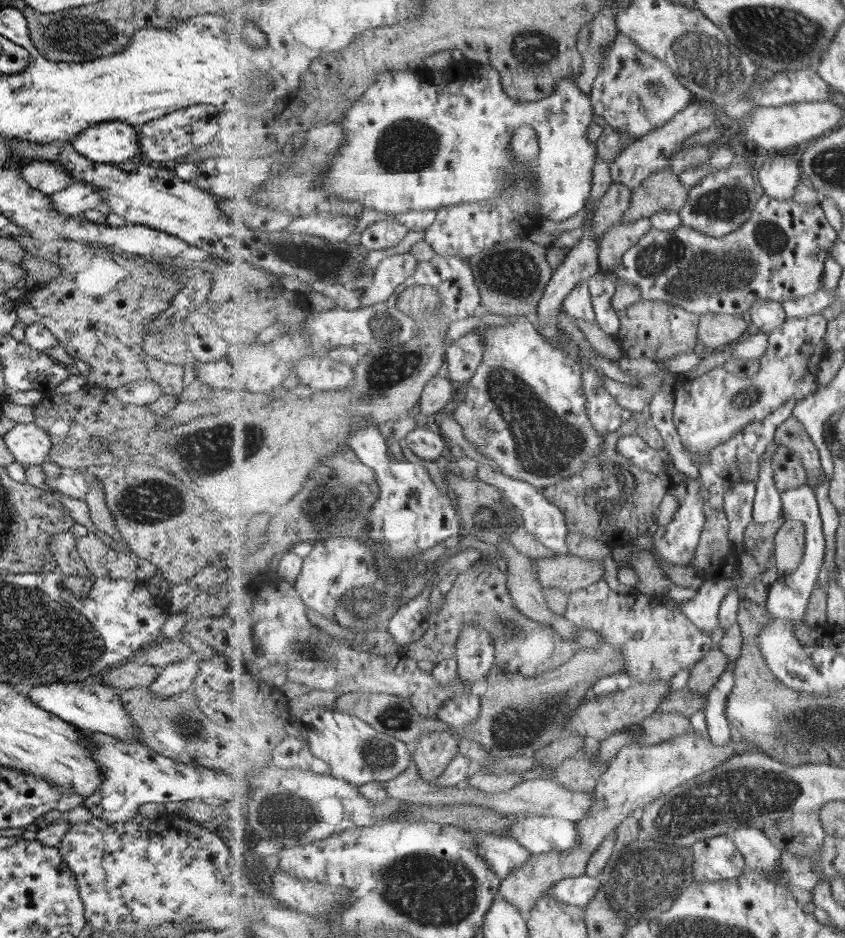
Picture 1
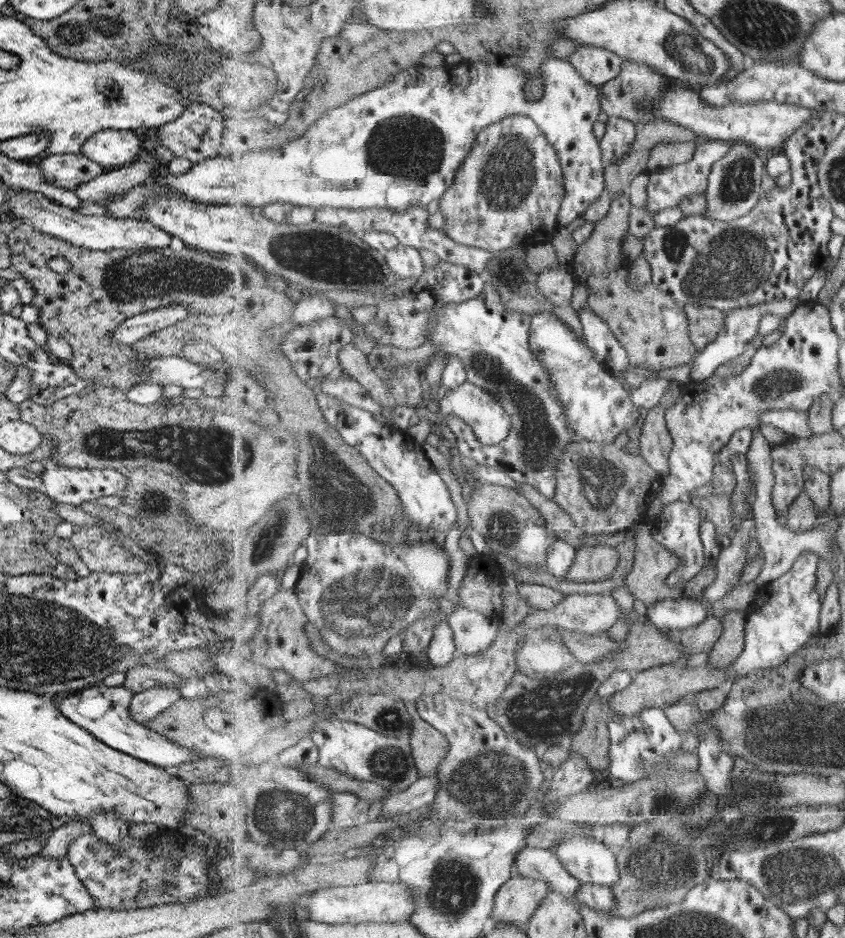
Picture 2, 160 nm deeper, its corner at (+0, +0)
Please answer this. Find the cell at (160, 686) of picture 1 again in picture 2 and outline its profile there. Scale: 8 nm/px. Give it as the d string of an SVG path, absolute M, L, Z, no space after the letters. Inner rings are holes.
M160 686L144 692L133 693L128 705L128 715L133 722L137 721L144 725L179 697L177 686Z

